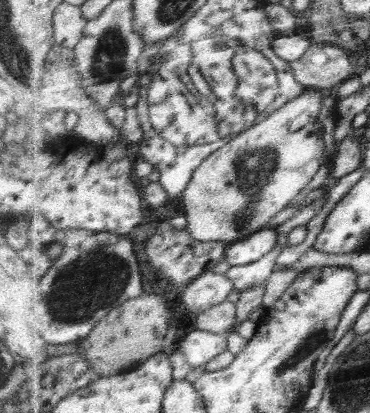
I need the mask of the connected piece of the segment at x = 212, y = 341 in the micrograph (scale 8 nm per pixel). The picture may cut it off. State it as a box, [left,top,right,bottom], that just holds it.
[179,328,228,368]

